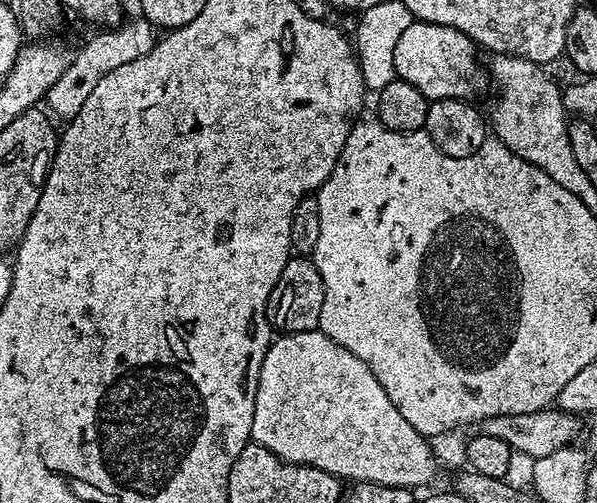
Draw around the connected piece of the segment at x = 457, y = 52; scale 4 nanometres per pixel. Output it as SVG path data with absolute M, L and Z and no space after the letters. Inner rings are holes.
M414 20L399 37L394 52L394 72L398 79L414 85L428 100L439 98L472 99L476 90L487 86L487 74L477 67L478 47L466 34L430 22Z

